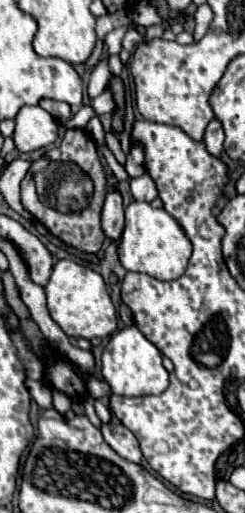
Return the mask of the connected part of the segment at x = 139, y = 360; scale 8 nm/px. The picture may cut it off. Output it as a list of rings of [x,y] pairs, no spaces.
[[[132,325],[116,331],[102,353],[102,375],[110,385],[112,393],[124,397],[140,397],[140,395],[160,395],[168,387],[168,371],[162,365],[160,351],[142,335],[142,331]]]

